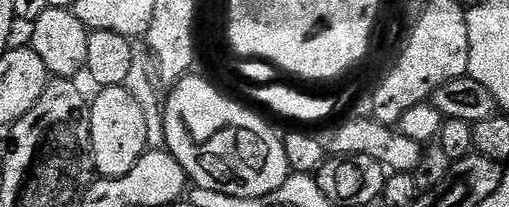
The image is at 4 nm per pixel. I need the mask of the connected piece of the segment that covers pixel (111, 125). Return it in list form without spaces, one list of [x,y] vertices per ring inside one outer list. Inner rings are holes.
[[[125,85],[99,88],[97,92],[88,105],[94,172],[98,177],[128,175],[128,171],[136,167],[136,163],[147,151],[148,130],[142,108],[136,104],[136,99],[132,99],[132,95],[128,95]]]

